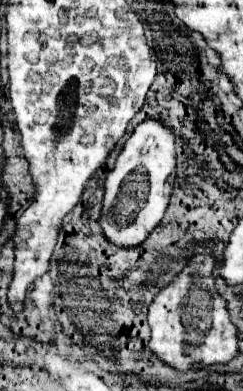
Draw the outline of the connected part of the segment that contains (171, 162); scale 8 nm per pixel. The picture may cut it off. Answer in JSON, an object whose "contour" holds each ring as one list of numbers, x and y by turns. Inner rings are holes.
{"contour":[[145,119,125,141,115,167,105,177,101,229,109,243,137,247,161,225,175,181,175,133,157,119]]}

